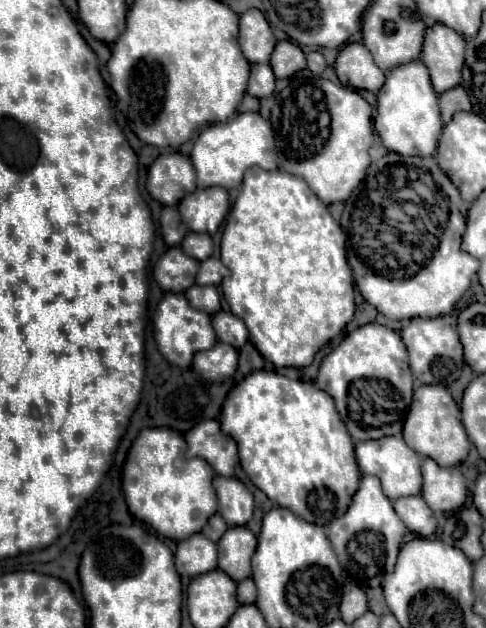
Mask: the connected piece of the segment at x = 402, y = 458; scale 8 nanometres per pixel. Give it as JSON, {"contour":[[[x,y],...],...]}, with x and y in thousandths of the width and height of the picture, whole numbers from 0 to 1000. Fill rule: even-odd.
{"contour":[[[798,694],[798,697],[782,697],[782,701],[765,701],[765,704],[737,704],[733,732],[737,732],[745,755],[765,755],[765,758],[782,761],[786,780],[807,799],[827,790],[864,787],[864,780],[868,780],[868,761],[864,761],[868,729],[823,694]]]}

